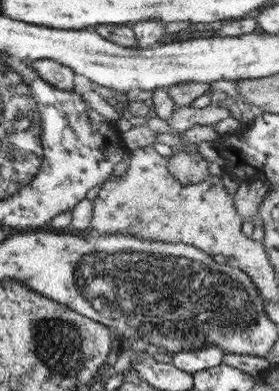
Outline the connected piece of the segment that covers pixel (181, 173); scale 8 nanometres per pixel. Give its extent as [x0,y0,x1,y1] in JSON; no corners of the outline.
[167,149,210,186]

